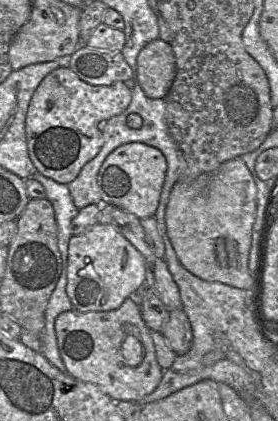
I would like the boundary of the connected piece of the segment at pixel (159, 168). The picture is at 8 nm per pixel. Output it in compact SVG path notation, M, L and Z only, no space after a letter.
M130 142L114 149L101 165L97 183L104 204L135 214L139 219L154 217L167 170L163 153L141 142Z

